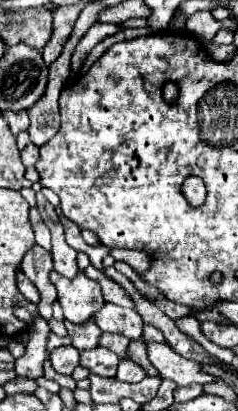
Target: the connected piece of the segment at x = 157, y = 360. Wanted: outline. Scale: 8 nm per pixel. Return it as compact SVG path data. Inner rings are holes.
M143 340L143 342L147 344L147 358L159 370L161 378L169 378L177 386L187 386L193 382L197 382L197 384L213 382L213 376L199 370L199 362L187 360L187 358L175 354L175 350L171 350L171 346L159 344L153 340Z

